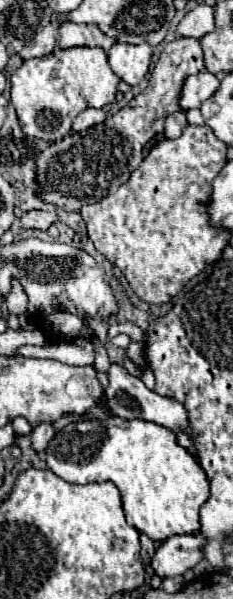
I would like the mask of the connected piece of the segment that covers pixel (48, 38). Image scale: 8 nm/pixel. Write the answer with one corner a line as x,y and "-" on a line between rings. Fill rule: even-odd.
54,20
50,22
46,28
42,28
32,40
28,40
24,44
24,48
20,50
20,56
24,60
28,58
38,58
38,56
46,56
52,54
54,48
58,46
58,32
60,32
62,20

